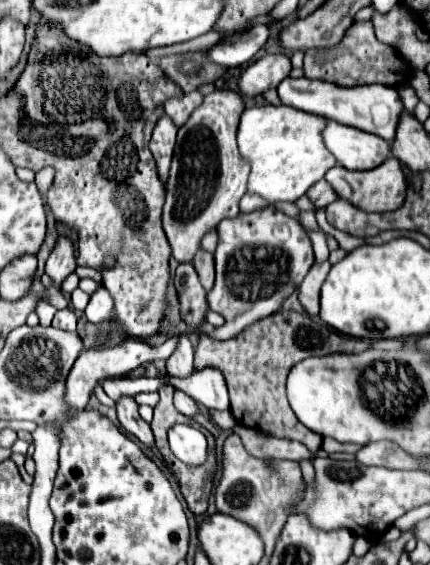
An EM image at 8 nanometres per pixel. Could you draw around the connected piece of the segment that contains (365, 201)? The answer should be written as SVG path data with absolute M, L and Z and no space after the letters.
M394 156L384 160L382 166L368 170L368 172L352 172L342 166L334 166L326 172L326 180L338 192L340 198L352 202L356 208L366 210L366 212L394 212L394 210L398 210L404 204L406 190L408 190L400 162Z

